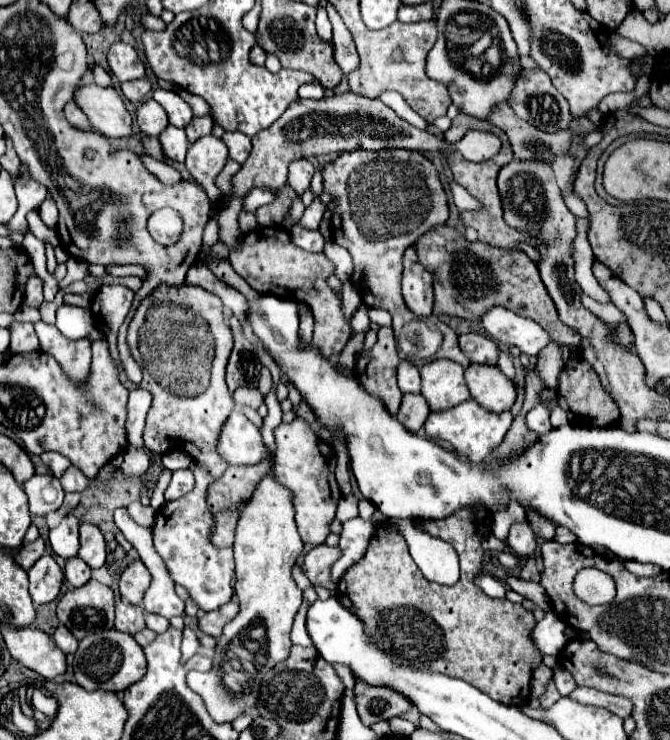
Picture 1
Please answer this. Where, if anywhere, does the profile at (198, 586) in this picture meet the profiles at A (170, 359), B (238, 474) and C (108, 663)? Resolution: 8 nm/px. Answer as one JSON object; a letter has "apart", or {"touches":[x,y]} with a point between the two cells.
{"A":{"touches":[205,467]},"B":{"touches":[205,497]},"C":"apart"}

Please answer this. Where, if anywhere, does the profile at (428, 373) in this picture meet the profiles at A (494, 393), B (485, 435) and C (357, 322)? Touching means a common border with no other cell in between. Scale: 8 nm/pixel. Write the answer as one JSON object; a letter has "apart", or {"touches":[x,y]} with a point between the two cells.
{"A":{"touches":[466,383]},"B":{"touches":[450,407]},"C":"apart"}

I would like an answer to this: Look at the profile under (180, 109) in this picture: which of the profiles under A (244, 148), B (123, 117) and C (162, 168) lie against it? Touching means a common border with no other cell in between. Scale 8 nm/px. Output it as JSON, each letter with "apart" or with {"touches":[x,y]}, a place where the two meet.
{"A":"apart","B":"apart","C":"apart"}

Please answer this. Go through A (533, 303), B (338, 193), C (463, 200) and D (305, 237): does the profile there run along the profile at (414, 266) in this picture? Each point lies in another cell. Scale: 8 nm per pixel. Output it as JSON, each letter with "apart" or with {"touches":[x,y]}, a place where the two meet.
{"A":{"touches":[430,274]},"B":{"touches":[400,284]},"C":"apart","D":"apart"}

